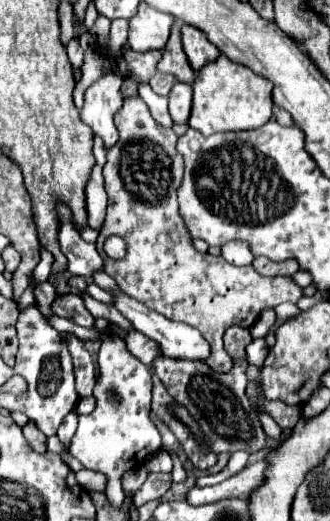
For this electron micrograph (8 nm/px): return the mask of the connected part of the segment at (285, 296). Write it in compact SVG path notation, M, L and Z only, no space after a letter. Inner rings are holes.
M139 95L123 99L123 107L117 111L115 125L119 129L119 141L113 145L113 149L107 151L107 163L103 167L109 207L105 223L97 237L97 251L103 257L103 269L117 281L123 293L143 301L149 309L155 309L171 321L183 321L199 329L199 333L207 339L211 347L211 357L207 357L205 363L215 373L229 373L233 363L227 351L223 349L221 337L225 329L231 325L253 325L259 319L261 311L267 307L277 307L285 301L297 303L297 299L301 299L301 287L295 285L289 277L261 277L251 265L235 267L227 263L223 257L211 257L209 253L195 251L189 231L181 221L177 205L177 187L183 175L183 157L175 149L177 135L173 133L173 129L165 129L151 117L149 107ZM109 235L119 235L125 239L127 255L123 261L113 261L105 255L103 243Z

